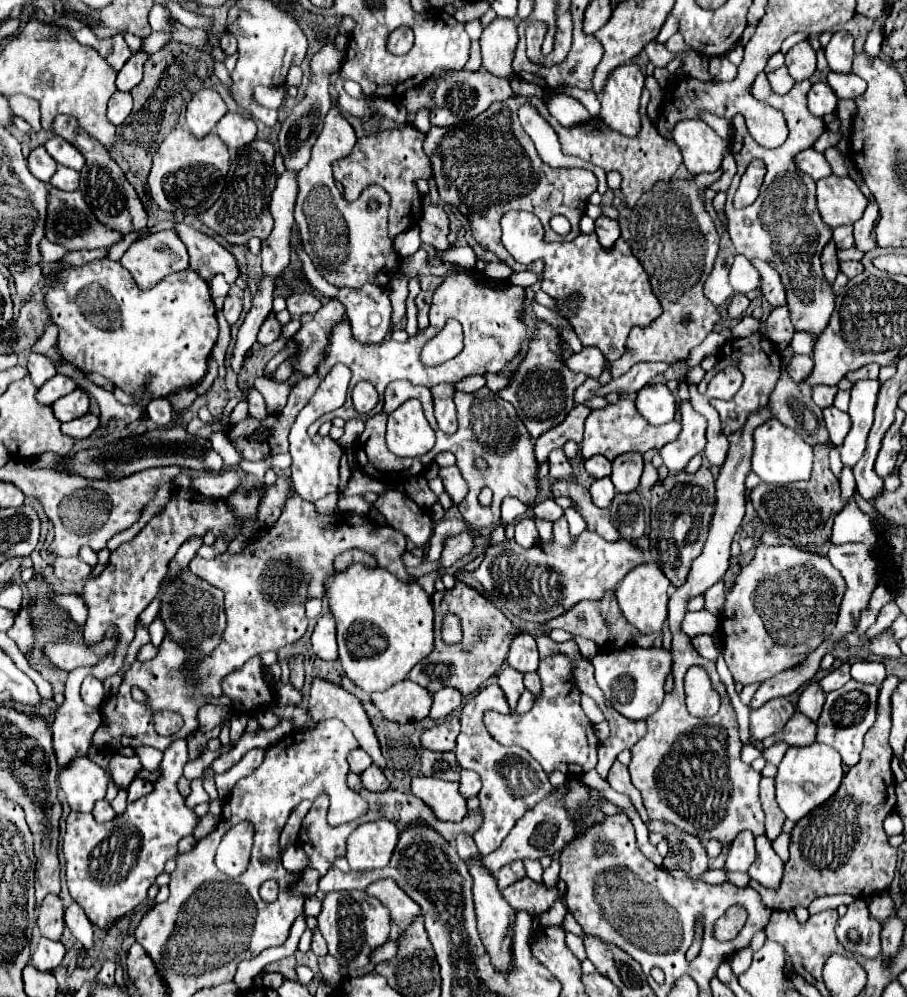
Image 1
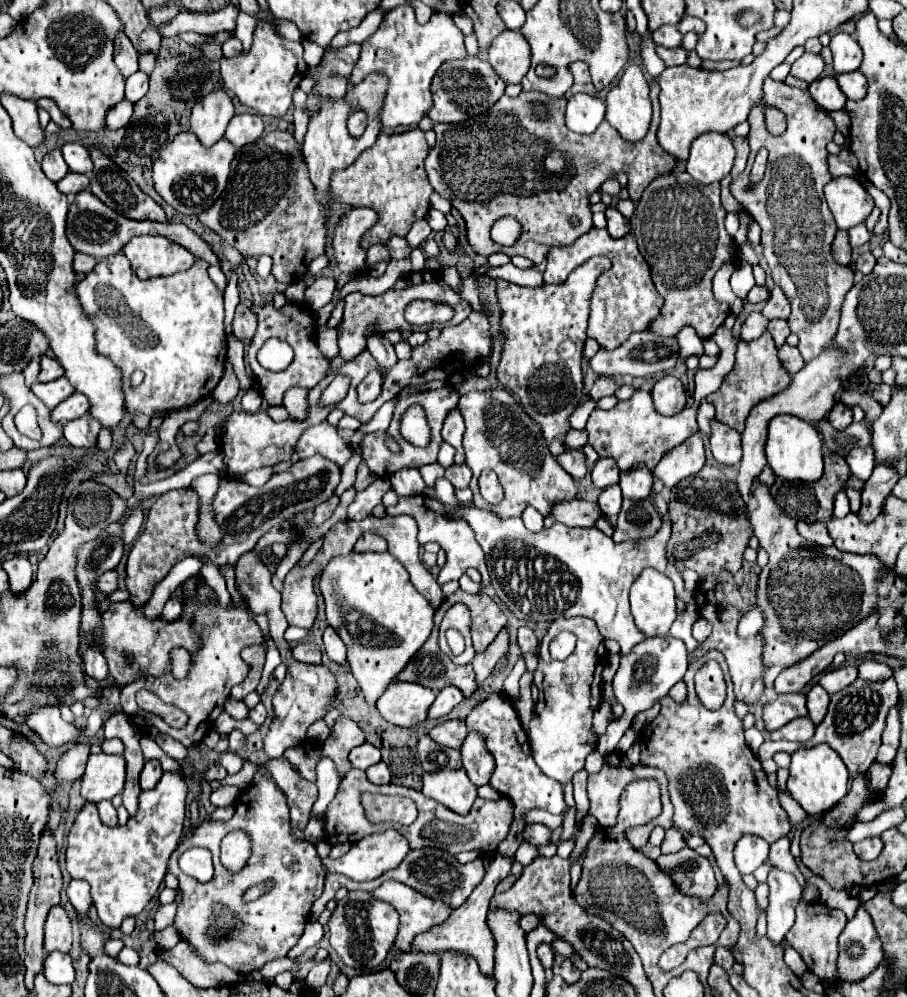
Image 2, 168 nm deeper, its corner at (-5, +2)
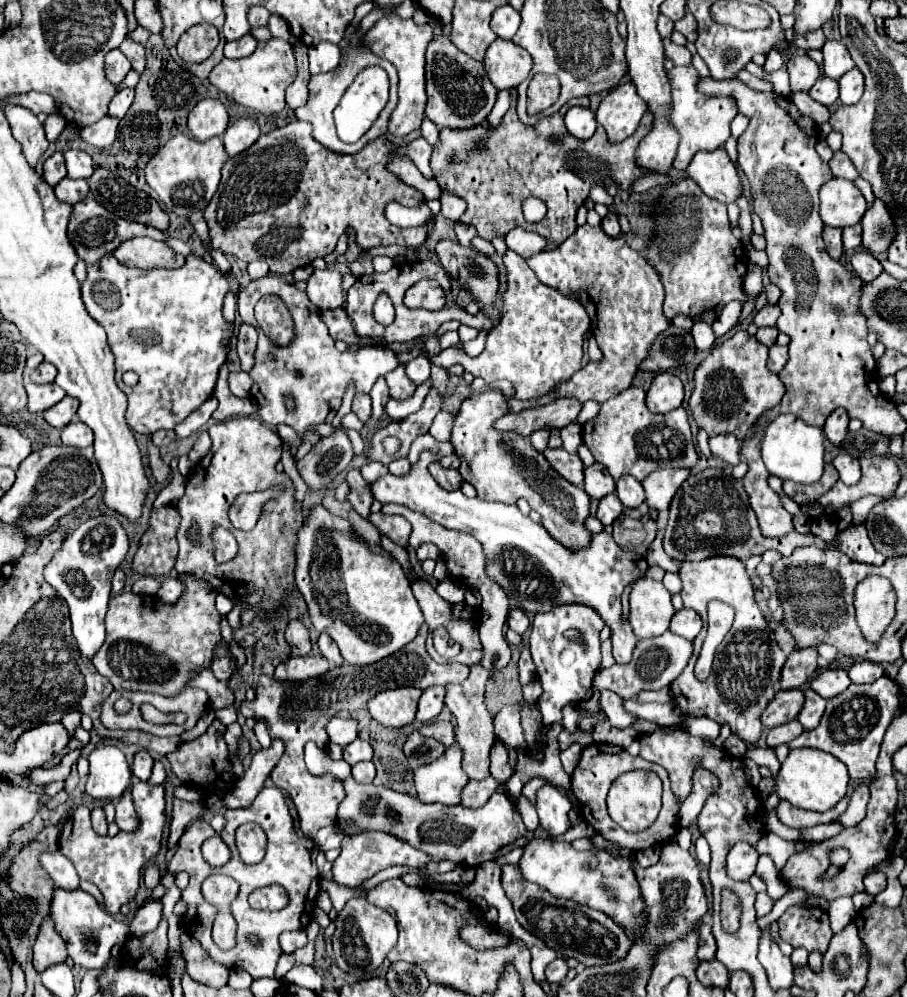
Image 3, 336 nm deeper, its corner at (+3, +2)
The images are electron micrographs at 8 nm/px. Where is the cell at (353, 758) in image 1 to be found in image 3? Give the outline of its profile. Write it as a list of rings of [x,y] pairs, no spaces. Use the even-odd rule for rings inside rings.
[[[356,738],[352,744],[348,744],[348,746],[344,748],[344,760],[346,760],[350,766],[354,766],[354,764],[358,764],[358,762],[362,762],[362,760],[372,760],[372,746],[370,746],[366,740]]]

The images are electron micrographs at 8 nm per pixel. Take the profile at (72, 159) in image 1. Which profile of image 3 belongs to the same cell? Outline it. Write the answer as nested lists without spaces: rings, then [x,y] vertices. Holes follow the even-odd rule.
[[[66,150],[64,158],[66,158],[66,168],[68,168],[68,178],[88,180],[94,174],[94,160],[86,152]]]

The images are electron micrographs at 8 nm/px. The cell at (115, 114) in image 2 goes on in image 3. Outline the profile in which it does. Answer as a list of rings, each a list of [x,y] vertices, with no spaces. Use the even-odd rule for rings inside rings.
[[[104,116],[98,122],[94,122],[92,126],[84,126],[80,130],[80,136],[86,144],[90,144],[94,148],[108,148],[116,140],[116,128],[118,128],[118,120]]]

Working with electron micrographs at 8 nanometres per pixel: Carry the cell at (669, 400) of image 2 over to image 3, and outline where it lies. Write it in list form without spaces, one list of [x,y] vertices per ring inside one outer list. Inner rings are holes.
[[[662,372],[654,378],[648,390],[646,406],[654,414],[668,414],[670,410],[682,404],[682,398],[684,398],[684,388],[680,378],[672,372]]]

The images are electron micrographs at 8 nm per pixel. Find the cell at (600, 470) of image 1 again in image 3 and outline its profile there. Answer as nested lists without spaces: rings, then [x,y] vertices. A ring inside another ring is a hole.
[[[592,464],[590,468],[584,470],[586,478],[584,478],[584,490],[590,498],[594,500],[602,500],[608,494],[614,494],[614,480],[610,478],[608,470],[602,464]]]

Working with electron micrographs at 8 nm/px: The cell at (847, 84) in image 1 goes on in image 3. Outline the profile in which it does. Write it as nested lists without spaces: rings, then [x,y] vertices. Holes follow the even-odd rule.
[[[858,68],[846,72],[840,80],[840,100],[842,104],[856,104],[864,94],[864,76]]]

